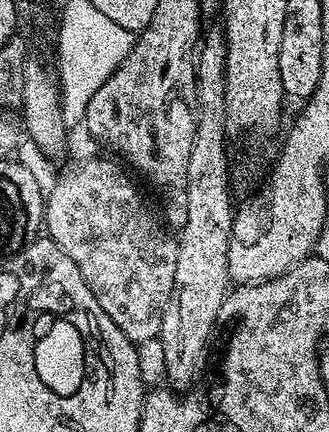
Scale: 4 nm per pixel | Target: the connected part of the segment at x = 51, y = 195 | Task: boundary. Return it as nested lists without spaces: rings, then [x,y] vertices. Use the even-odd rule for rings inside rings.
[[[111,160],[75,164],[45,196],[46,235],[81,270],[93,298],[113,318],[117,330],[136,345],[154,341],[173,290],[179,241],[147,209],[135,184]]]

